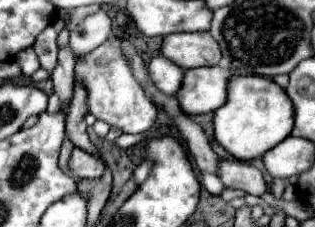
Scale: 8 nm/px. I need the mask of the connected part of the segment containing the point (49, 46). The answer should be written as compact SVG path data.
M58 18L58 20L52 22L50 28L46 28L46 30L38 36L38 40L34 42L34 50L36 50L36 54L38 54L38 60L40 60L42 68L48 70L48 72L54 70L54 64L56 64L56 60L58 60L56 38L58 38L58 34L60 34L60 30L62 30L64 26L66 26L64 20Z

